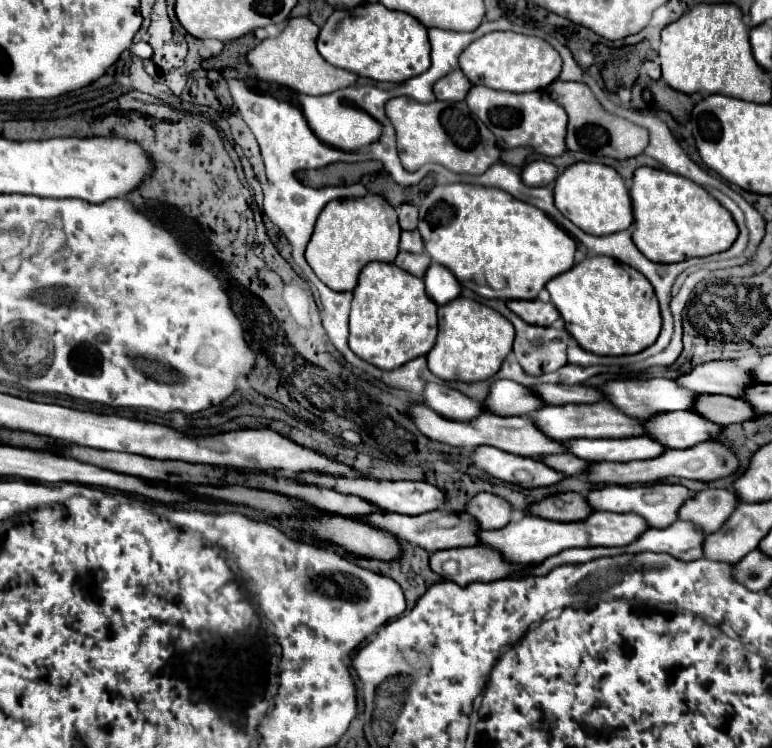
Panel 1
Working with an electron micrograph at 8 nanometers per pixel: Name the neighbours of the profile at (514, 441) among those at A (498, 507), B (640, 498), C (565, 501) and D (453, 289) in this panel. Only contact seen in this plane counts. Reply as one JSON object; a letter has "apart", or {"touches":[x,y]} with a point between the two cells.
{"A":"apart","B":"apart","C":"apart","D":"apart"}

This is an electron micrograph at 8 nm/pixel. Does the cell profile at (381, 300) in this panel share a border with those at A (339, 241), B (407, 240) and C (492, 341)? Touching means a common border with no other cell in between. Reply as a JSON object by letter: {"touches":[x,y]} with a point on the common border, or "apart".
{"A":{"touches":[365,266]},"B":"apart","C":{"touches":[436,333]}}

